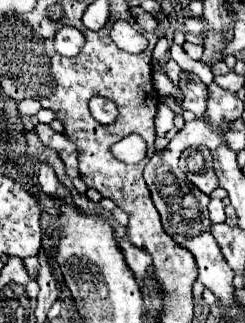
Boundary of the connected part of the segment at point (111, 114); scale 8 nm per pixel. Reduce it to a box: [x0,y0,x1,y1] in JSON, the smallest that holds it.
[89,96,117,124]

